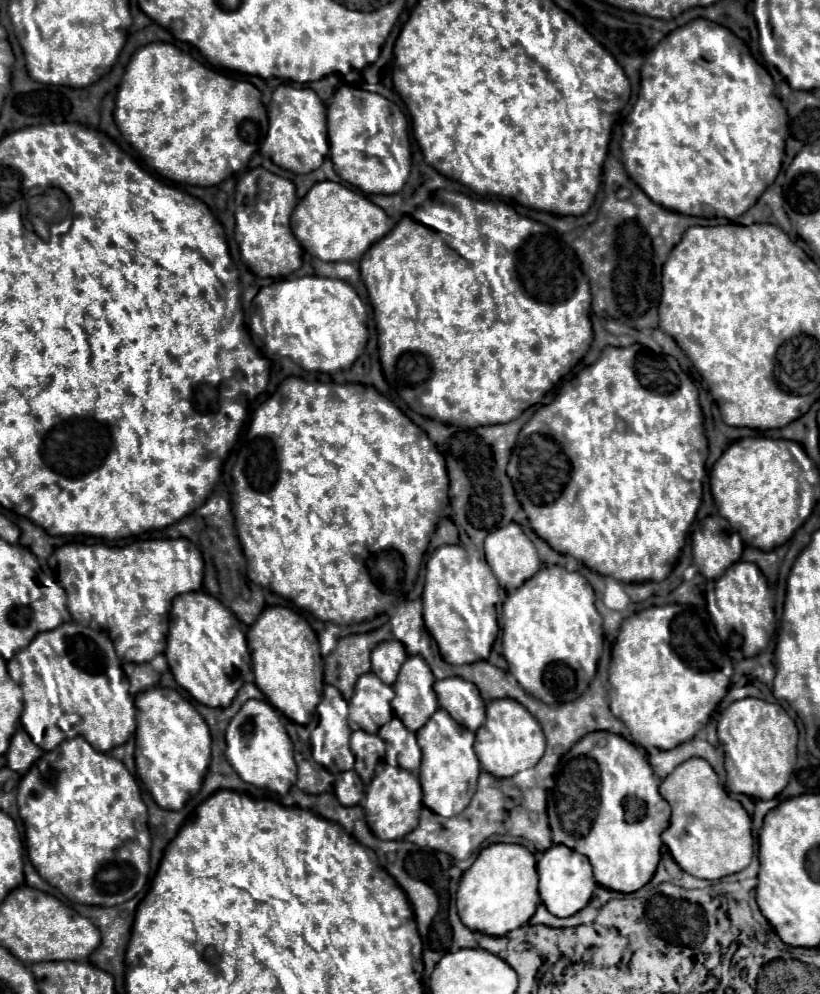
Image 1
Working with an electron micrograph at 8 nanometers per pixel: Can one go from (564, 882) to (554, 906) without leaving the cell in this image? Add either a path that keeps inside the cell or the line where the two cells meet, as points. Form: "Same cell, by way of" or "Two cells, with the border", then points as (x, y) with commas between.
Same cell, by way of (561, 894)

